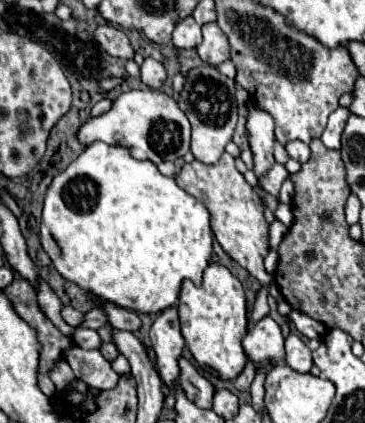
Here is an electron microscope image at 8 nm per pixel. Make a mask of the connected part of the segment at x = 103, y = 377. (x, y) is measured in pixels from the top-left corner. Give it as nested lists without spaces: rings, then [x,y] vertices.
[[[72,345],[68,351],[68,363],[76,375],[76,379],[84,381],[96,389],[114,389],[118,385],[120,375],[112,369],[112,365],[102,357],[98,349],[86,351],[78,345]]]

